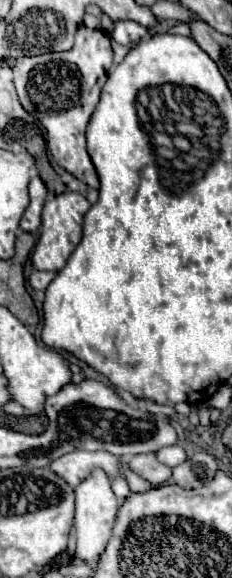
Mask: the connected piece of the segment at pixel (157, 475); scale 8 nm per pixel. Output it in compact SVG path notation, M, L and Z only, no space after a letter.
M137 454L129 460L129 464L133 470L137 470L137 474L141 474L153 486L165 484L171 478L171 468L161 464L155 454Z

